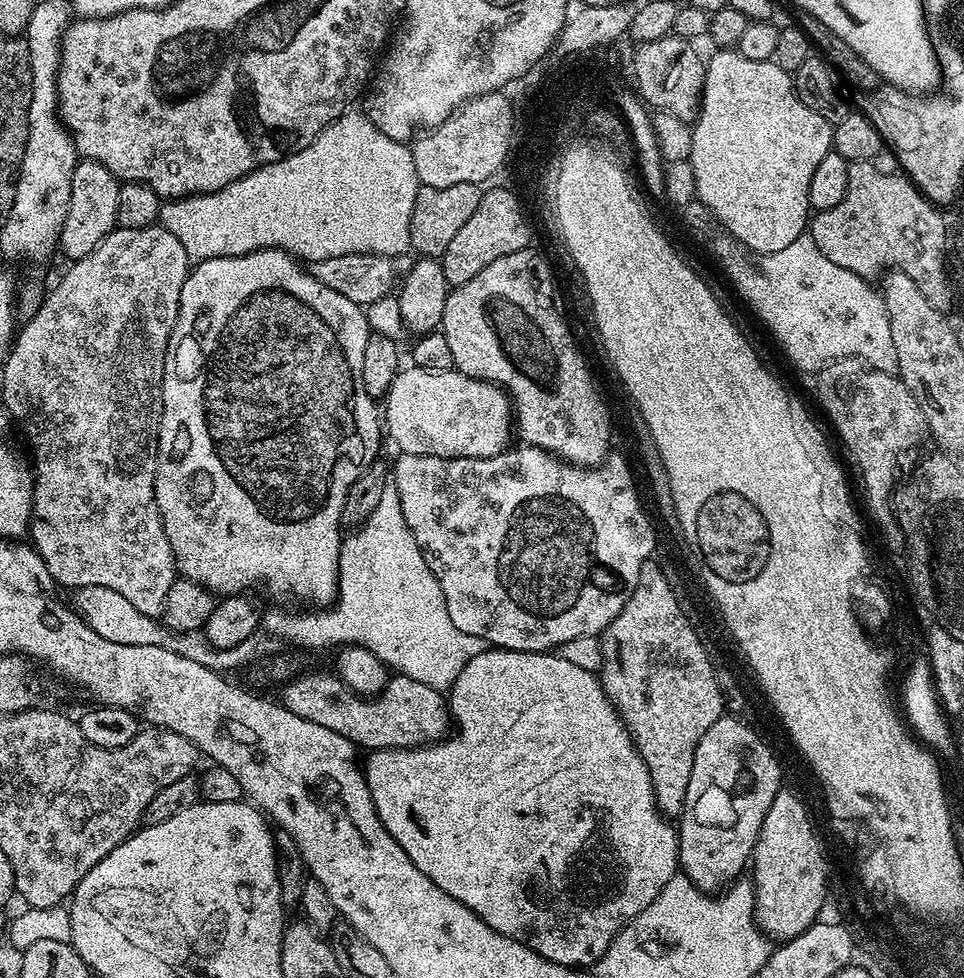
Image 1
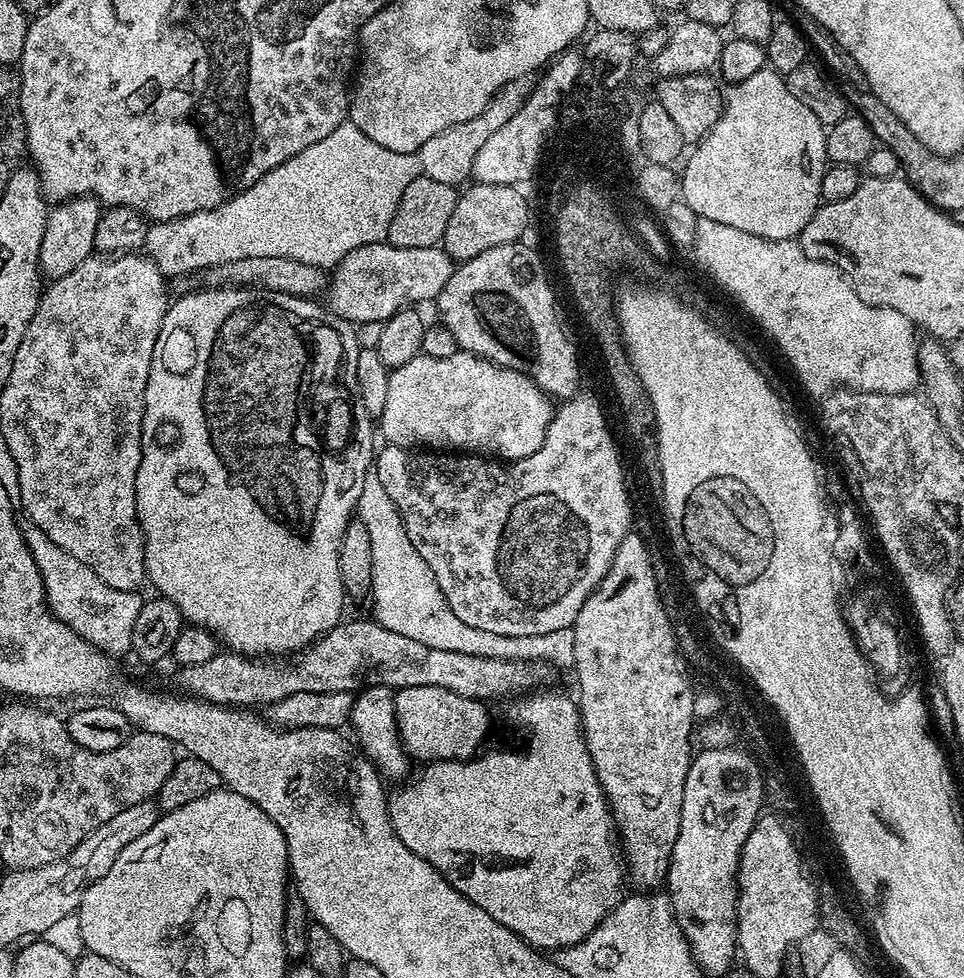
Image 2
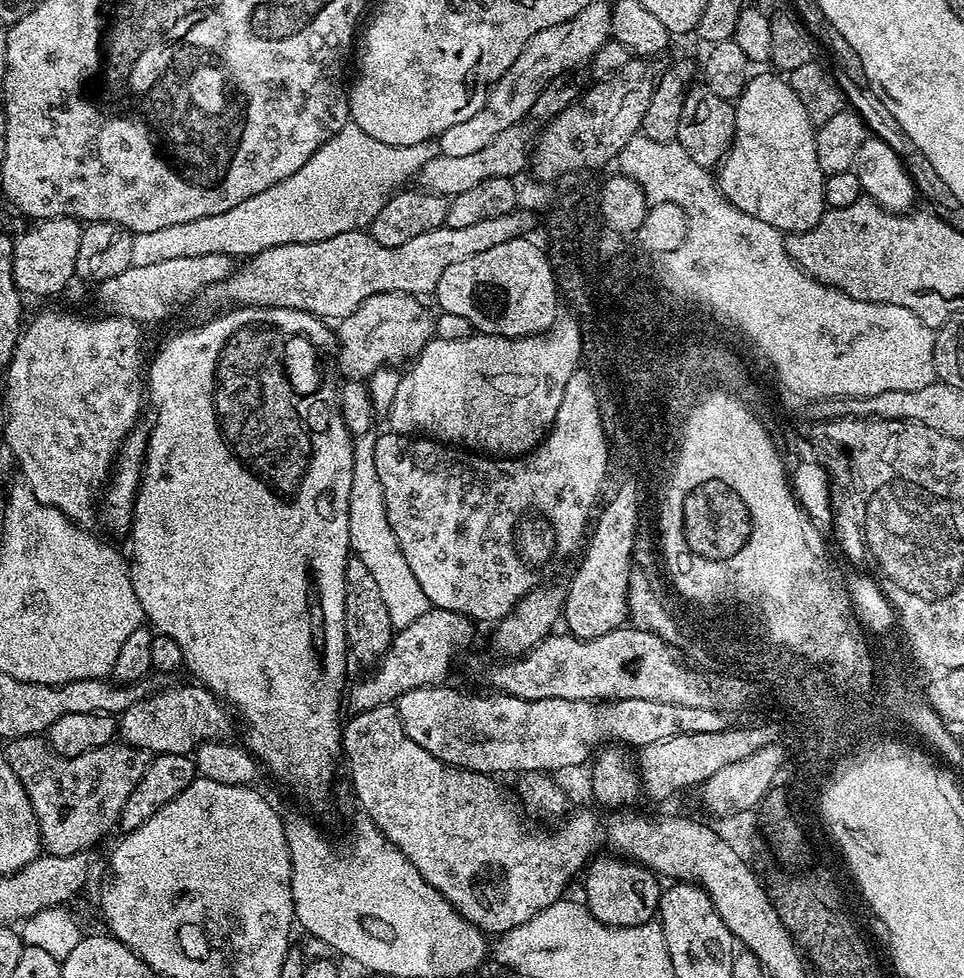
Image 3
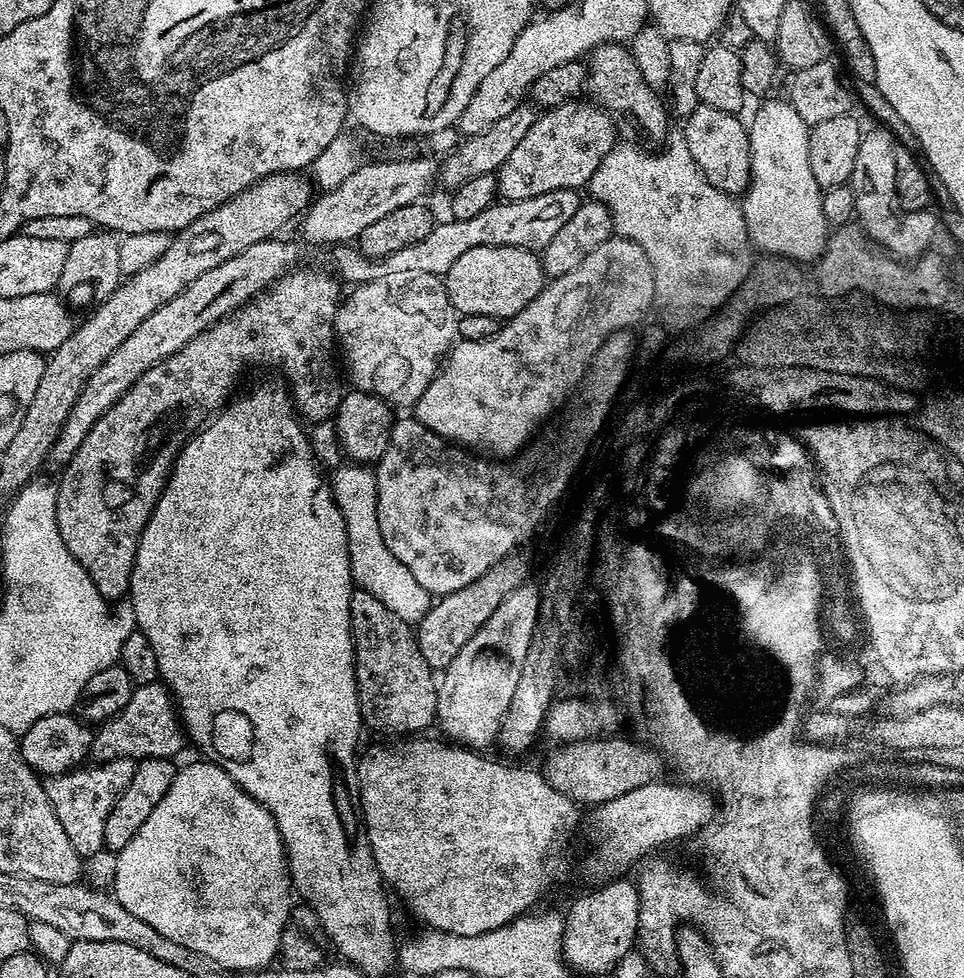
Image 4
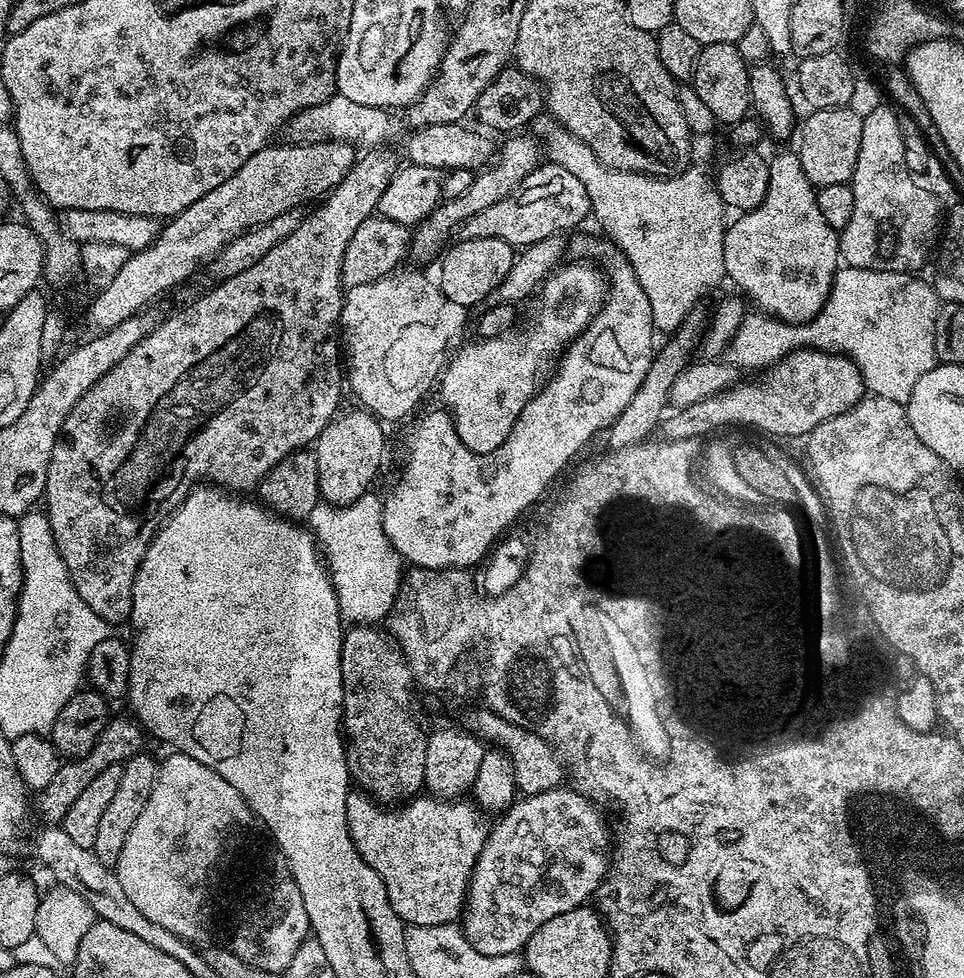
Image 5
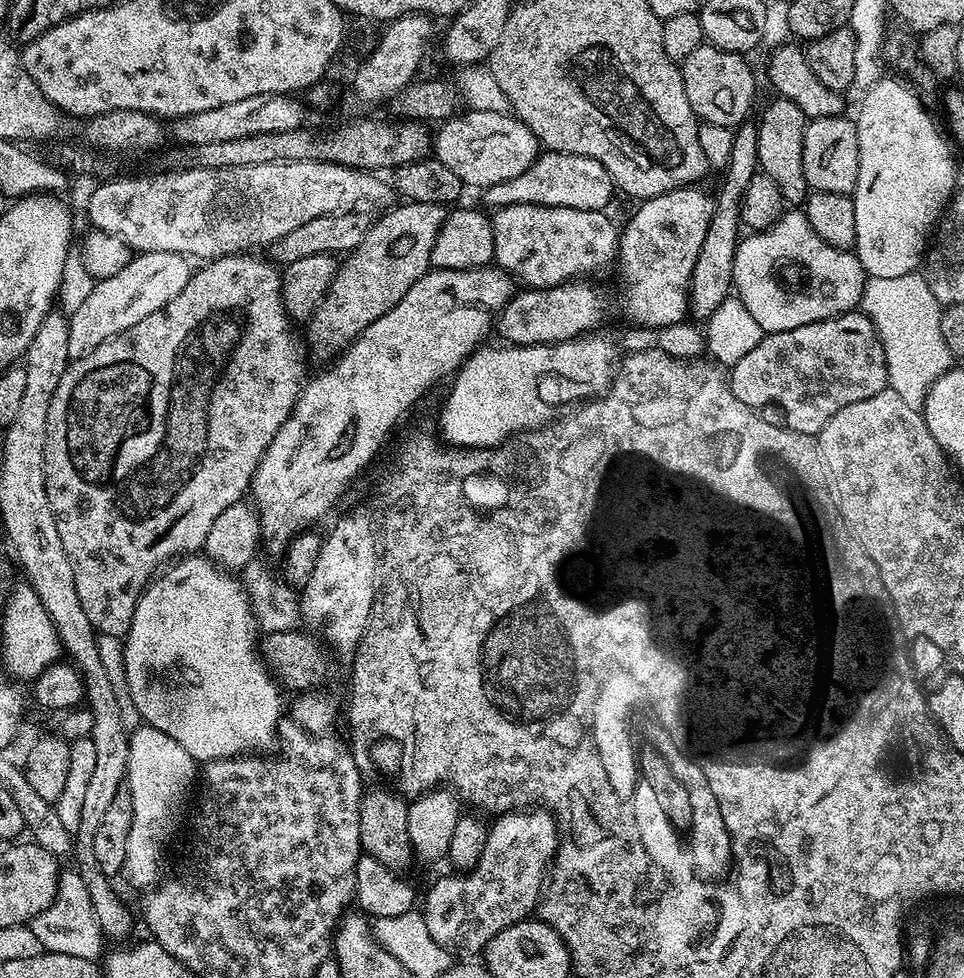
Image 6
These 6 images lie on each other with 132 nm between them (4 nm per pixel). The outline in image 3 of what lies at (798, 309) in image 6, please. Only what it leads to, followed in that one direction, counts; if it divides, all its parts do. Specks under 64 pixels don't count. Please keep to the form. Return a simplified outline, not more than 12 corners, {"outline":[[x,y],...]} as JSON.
{"outline":[[753,75],[718,183],[782,233],[826,211],[816,128],[783,75]]}

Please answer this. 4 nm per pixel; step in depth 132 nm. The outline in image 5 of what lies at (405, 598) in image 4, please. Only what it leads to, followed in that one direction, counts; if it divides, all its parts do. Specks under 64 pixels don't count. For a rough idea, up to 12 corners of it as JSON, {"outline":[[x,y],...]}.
{"outline":[[381,497],[306,517],[340,615],[375,625],[402,592]]}

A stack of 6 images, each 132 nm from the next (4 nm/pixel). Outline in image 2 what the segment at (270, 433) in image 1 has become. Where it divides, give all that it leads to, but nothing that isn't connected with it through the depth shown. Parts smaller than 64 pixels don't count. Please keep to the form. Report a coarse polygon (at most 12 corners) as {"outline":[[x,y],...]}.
{"outline":[[169,303],[146,580],[241,654],[339,624],[374,468],[356,328]]}

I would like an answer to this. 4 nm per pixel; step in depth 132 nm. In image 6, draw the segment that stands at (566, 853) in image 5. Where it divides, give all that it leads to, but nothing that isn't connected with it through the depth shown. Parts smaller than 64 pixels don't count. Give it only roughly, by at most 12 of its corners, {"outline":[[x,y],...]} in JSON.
{"outline":[[499,815],[472,868],[438,879],[420,913],[449,952],[488,943],[539,905],[555,817]]}

